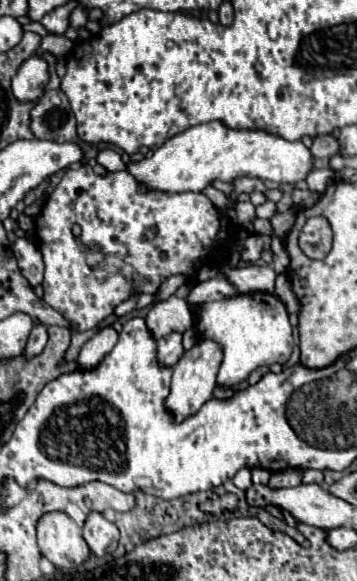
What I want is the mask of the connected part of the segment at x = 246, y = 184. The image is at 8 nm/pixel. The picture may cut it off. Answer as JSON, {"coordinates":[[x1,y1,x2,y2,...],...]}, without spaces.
{"coordinates":[[250,177,236,179,232,185,234,185,234,191,238,191,238,193,252,193,252,191,262,191,262,193,266,193,266,191,268,191,268,187,264,185,264,181,260,181,260,179,250,179]]}

